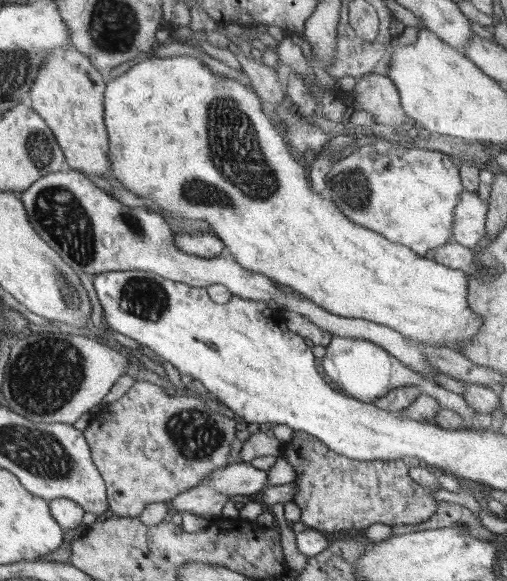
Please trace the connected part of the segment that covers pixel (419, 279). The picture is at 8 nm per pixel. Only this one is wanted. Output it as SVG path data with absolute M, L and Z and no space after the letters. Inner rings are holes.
M183 55L183 56L172 56L167 58L142 58L138 59L134 63L125 66L118 72L107 77L106 89L105 89L105 124L107 128L107 132L109 133L109 159L111 160L111 174L114 175L116 180L119 180L124 186L134 194L137 194L141 200L142 199L150 199L153 204L153 209L159 214L164 215L166 218L171 217L184 217L194 220L205 220L212 225L212 230L214 236L218 236L218 238L222 239L225 242L225 246L231 252L232 257L234 257L243 267L250 269L252 272L262 273L264 276L269 276L276 284L282 286L282 288L294 292L300 293L305 297L308 297L310 300L313 300L315 303L318 303L322 308L334 313L338 316L343 316L346 318L355 318L367 320L370 322L374 322L376 324L384 325L390 328L393 328L396 332L403 334L407 339L409 339L414 344L426 344L426 345L436 345L436 346L446 346L453 348L454 350L459 350L459 344L461 342L465 342L465 340L470 340L473 338L475 334L478 334L478 331L481 330L481 326L483 325L483 318L476 314L469 305L469 300L467 296L469 296L469 284L466 270L463 269L455 269L448 268L439 262L436 262L434 259L427 259L426 257L421 257L419 254L416 254L414 250L404 246L403 244L390 242L388 239L383 238L380 234L376 234L376 232L367 230L363 226L359 224L354 224L349 217L345 215L337 207L334 201L327 197L326 194L318 193L313 191L312 182L308 182L308 178L306 176L302 176L304 174L304 168L290 156L290 152L288 152L288 148L286 148L286 140L284 140L282 134L278 132L275 126L270 124L270 120L264 116L264 112L262 112L262 104L260 104L260 98L254 94L254 90L248 90L248 88L244 88L240 81L236 81L236 79L230 79L228 77L224 77L224 75L214 74L212 70L208 67L208 65L204 65L199 59Z

